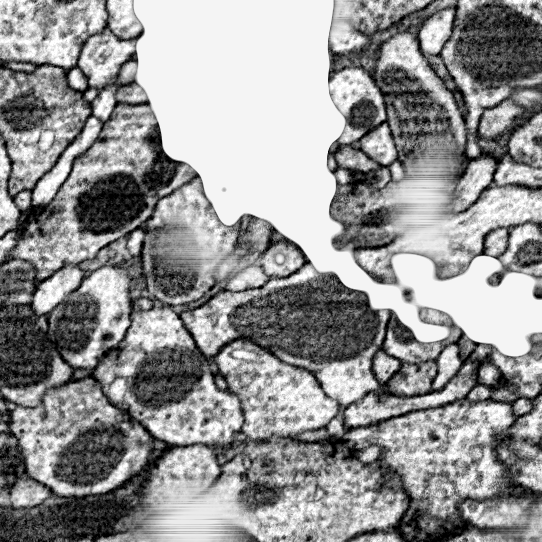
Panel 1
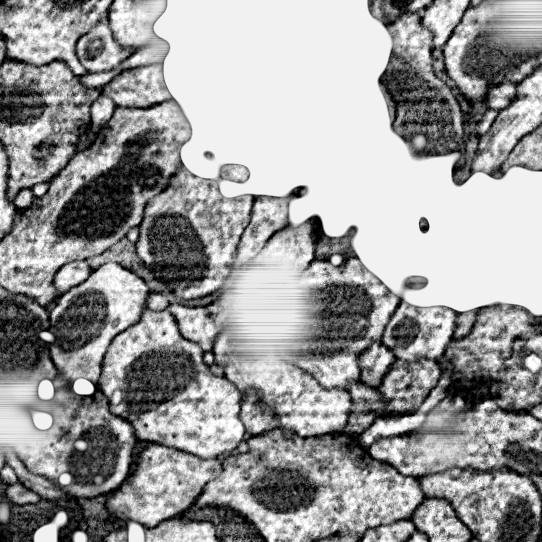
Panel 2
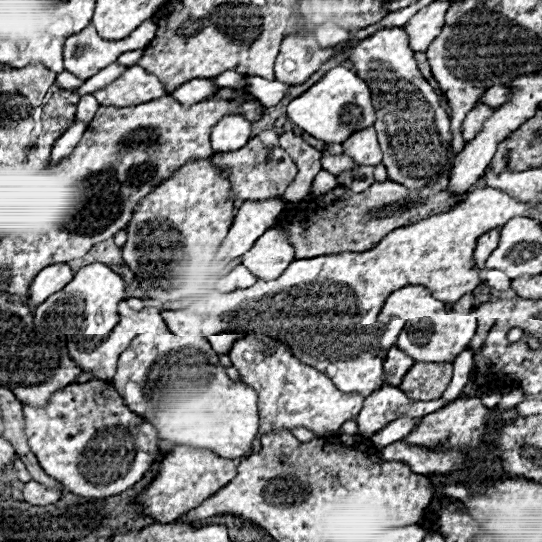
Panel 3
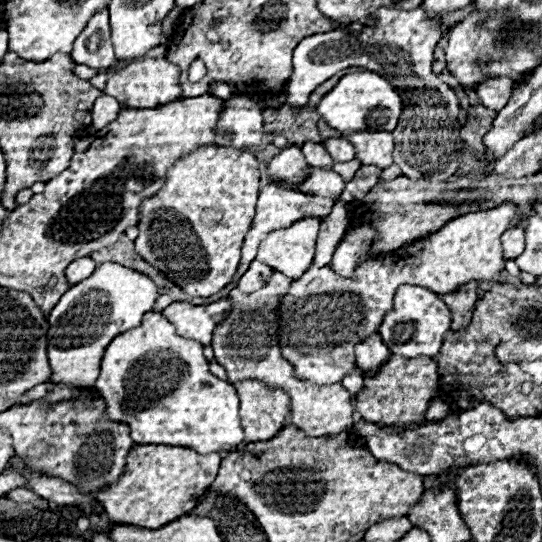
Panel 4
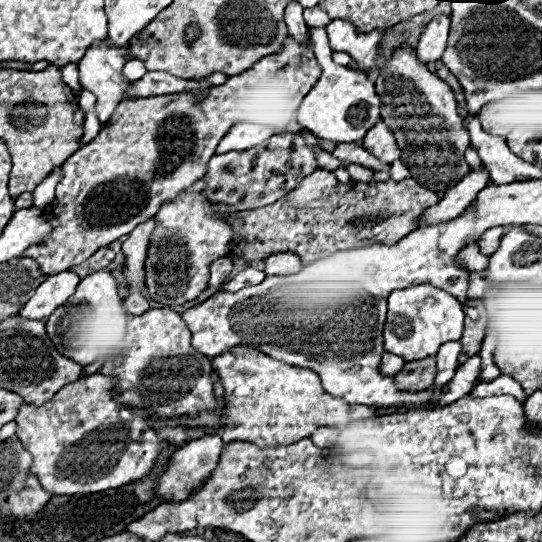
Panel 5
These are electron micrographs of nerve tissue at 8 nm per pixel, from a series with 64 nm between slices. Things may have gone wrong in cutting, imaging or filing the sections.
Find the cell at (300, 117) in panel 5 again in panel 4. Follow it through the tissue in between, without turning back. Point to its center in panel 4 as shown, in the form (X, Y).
(362, 101)

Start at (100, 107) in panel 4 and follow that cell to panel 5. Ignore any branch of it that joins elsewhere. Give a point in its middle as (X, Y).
(102, 70)

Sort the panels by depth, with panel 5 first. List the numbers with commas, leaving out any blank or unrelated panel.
5, 1, 3, 2, 4

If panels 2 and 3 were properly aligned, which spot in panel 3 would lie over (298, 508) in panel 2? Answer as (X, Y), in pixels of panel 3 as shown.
(313, 508)

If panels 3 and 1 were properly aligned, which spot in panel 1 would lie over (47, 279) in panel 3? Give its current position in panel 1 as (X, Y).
(62, 279)

